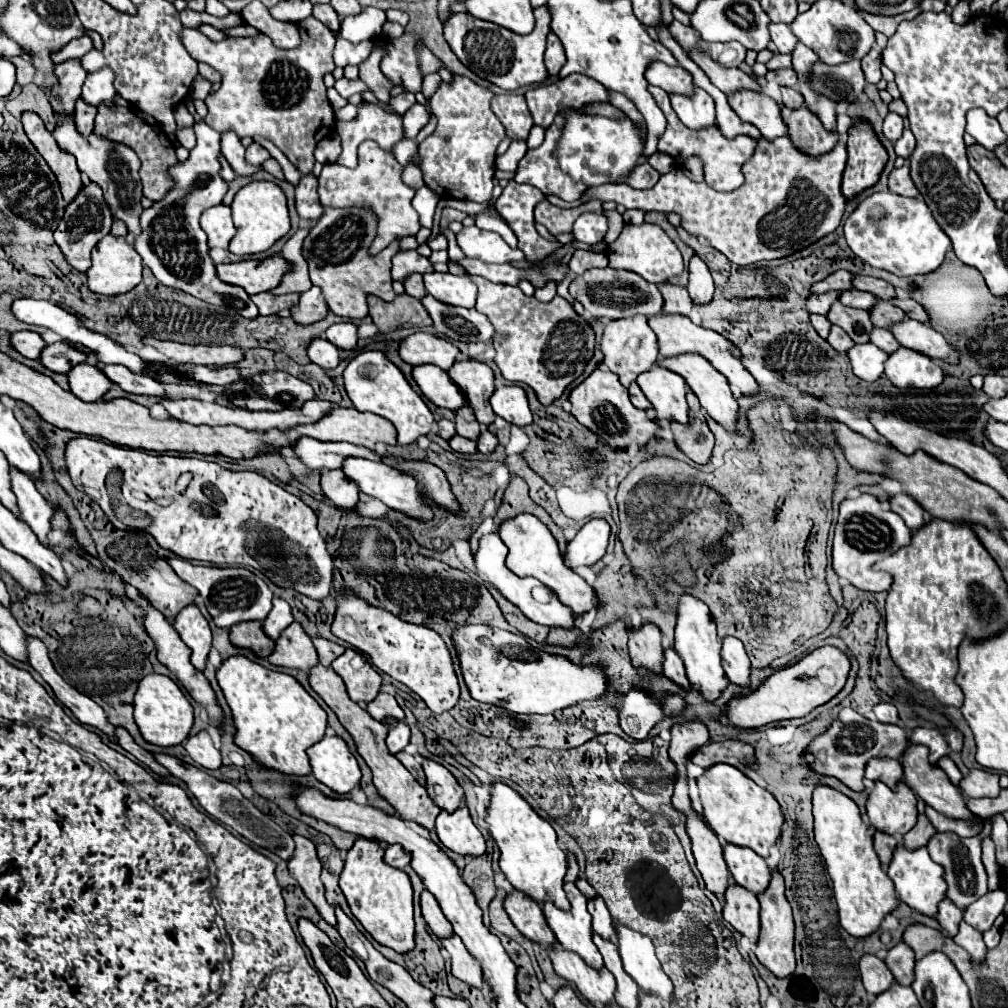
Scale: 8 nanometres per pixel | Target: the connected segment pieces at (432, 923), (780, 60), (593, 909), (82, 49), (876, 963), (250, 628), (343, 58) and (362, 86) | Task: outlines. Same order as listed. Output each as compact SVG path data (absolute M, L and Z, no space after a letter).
M429 890L421 892L421 914L437 938L445 938L445 934L453 934L451 922L445 918L445 914L437 906L437 900L433 898L433 894L429 894Z
M775 54L767 64L767 70L779 70L779 68L791 68L791 56L787 54Z
M595 896L593 900L587 900L587 910L589 910L591 918L593 918L593 930L597 934L601 934L603 938L611 940L613 938L613 926L609 926L609 922L613 922L613 918L611 918L603 898Z
M81 36L81 38L75 38L75 40L69 40L61 50L57 50L51 60L53 64L61 64L61 62L67 62L67 60L73 60L73 58L81 58L85 52L89 52L93 48L93 42L89 36Z
M865 954L859 962L859 970L861 970L861 978L863 978L863 986L869 994L879 996L881 992L889 990L891 984L895 982L891 970L885 966L883 960L879 960L877 956Z
M241 622L229 628L229 640L233 646L253 650L257 656L267 658L273 652L275 642L265 636L261 630L261 622Z
M337 36L337 44L335 44L335 64L345 68L347 64L361 64L365 58L369 58L371 50L373 50L375 42L373 40L363 40L359 44L353 44L341 36Z
M341 78L335 82L335 90L343 96L343 98L349 98L353 94L365 92L365 90L370 90L367 88L365 82L361 80L347 80L347 78Z

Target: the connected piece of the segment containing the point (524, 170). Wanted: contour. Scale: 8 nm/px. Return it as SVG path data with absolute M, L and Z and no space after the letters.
M557 116L555 122L545 130L545 140L543 140L543 144L541 144L539 148L527 150L527 154L523 156L523 160L519 162L519 166L517 166L517 170L515 170L513 180L519 182L519 184L535 186L535 188L539 188L543 194L555 194L555 196L559 196L559 198L565 200L565 202L575 202L575 200L579 200L579 198L585 194L587 186L585 186L583 182L573 182L573 178L567 176L567 174L559 168L559 164L557 164L555 150L557 150L557 142L559 142L559 138L561 138L563 126L565 126L565 118Z

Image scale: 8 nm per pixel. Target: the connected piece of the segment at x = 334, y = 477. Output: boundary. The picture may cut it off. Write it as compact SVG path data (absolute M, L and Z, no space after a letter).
M323 468L321 470L321 490L339 508L351 510L359 502L357 484L353 480L347 480L345 472L341 470Z

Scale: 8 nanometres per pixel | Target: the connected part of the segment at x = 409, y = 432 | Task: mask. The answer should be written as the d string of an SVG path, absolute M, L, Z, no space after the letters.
M361 352L355 356L349 366L343 372L345 390L351 398L353 406L359 412L373 412L377 416L383 416L389 420L397 430L397 442L399 444L413 444L419 436L427 436L433 426L433 414L421 400L421 396L409 386L409 382L403 378L399 368L387 360L383 352Z

